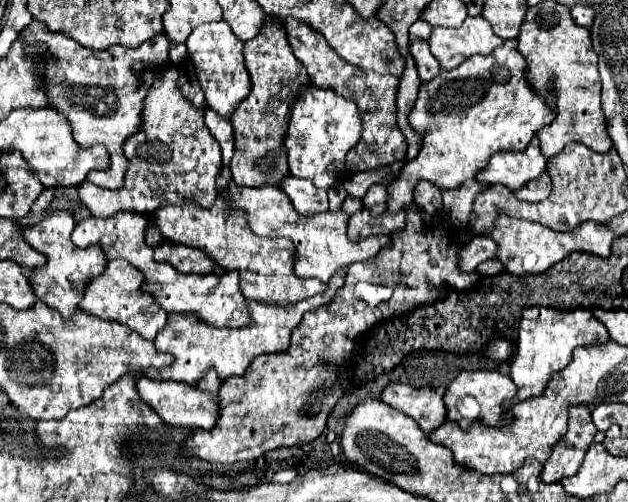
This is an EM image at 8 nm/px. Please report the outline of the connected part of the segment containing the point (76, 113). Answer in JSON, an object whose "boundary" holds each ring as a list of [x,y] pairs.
{"boundary":[[[34,21],[20,33],[20,37],[28,43],[30,53],[36,53],[38,43],[46,43],[46,49],[52,57],[44,63],[42,71],[46,75],[50,107],[68,117],[76,143],[82,147],[102,143],[110,151],[110,169],[90,173],[88,181],[106,189],[122,187],[128,167],[128,159],[122,151],[124,141],[134,135],[134,131],[138,131],[138,127],[142,125],[142,103],[154,79],[160,77],[162,69],[170,67],[170,41],[166,39],[166,35],[156,35],[142,43],[138,49],[112,45],[106,51],[94,51],[82,47],[62,33],[50,33],[40,21]]]}

